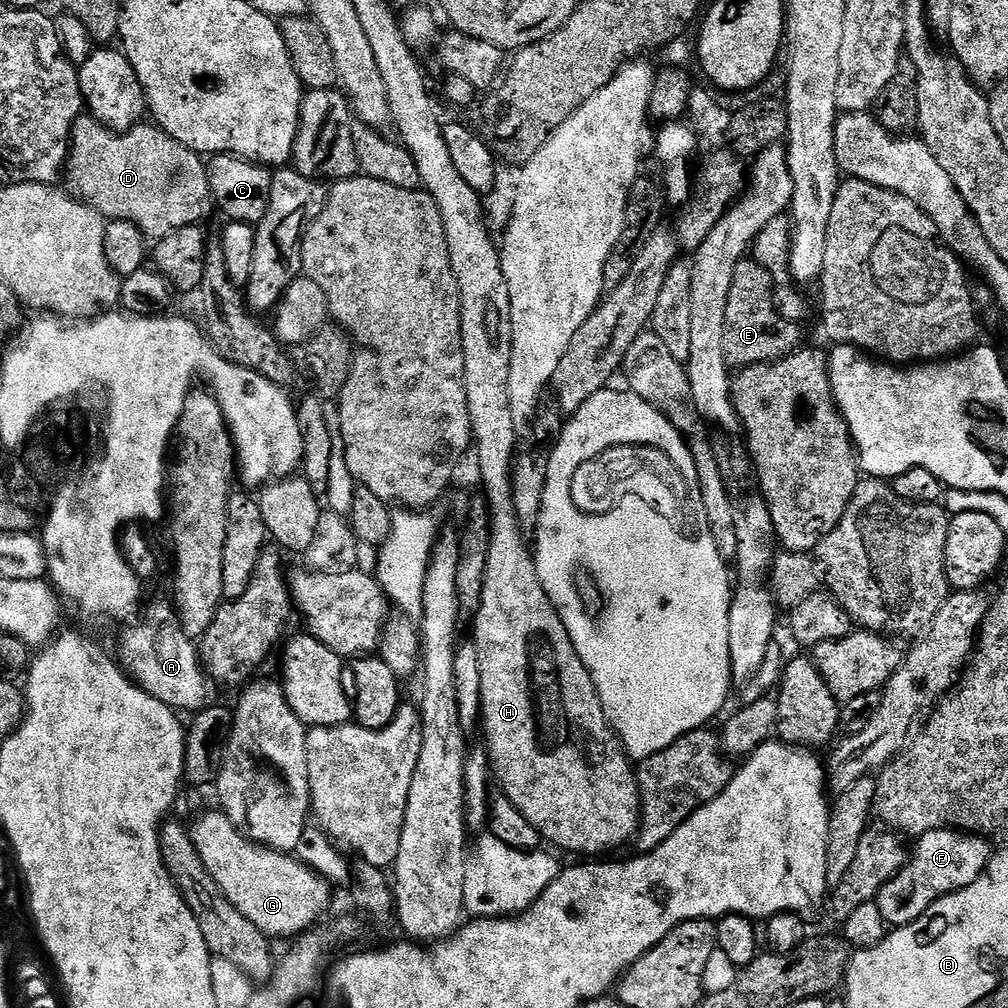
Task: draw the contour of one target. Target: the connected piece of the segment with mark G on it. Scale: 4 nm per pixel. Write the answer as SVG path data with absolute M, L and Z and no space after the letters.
M215 811L190 824L190 835L202 866L210 872L210 878L218 882L218 890L230 898L238 914L254 922L254 926L269 938L295 938L307 932L327 910L332 900L333 885L295 855L248 840L232 825L226 813Z

